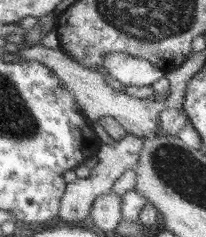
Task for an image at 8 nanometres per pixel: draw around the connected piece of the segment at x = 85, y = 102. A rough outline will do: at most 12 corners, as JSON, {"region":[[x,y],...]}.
{"region":[[38,43],[21,58],[46,65],[86,120],[114,117],[129,135],[158,135],[164,98],[142,100],[100,72]]}

